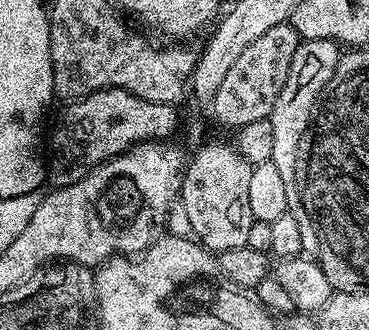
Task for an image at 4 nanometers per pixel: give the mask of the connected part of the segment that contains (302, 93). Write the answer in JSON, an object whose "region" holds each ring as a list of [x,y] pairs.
{"region":[[[300,39],[297,50],[293,54],[293,62],[289,66],[289,74],[285,78],[285,86],[281,86],[281,94],[277,94],[277,102],[269,117],[273,126],[273,154],[271,161],[277,166],[281,178],[285,181],[285,202],[287,212],[293,214],[301,233],[301,246],[307,254],[316,251],[319,242],[319,231],[315,229],[315,220],[311,211],[303,204],[303,189],[298,178],[299,146],[301,138],[311,125],[311,111],[315,108],[320,94],[325,90],[329,78],[333,78],[333,70],[337,70],[341,55],[340,45],[334,40]]]}

